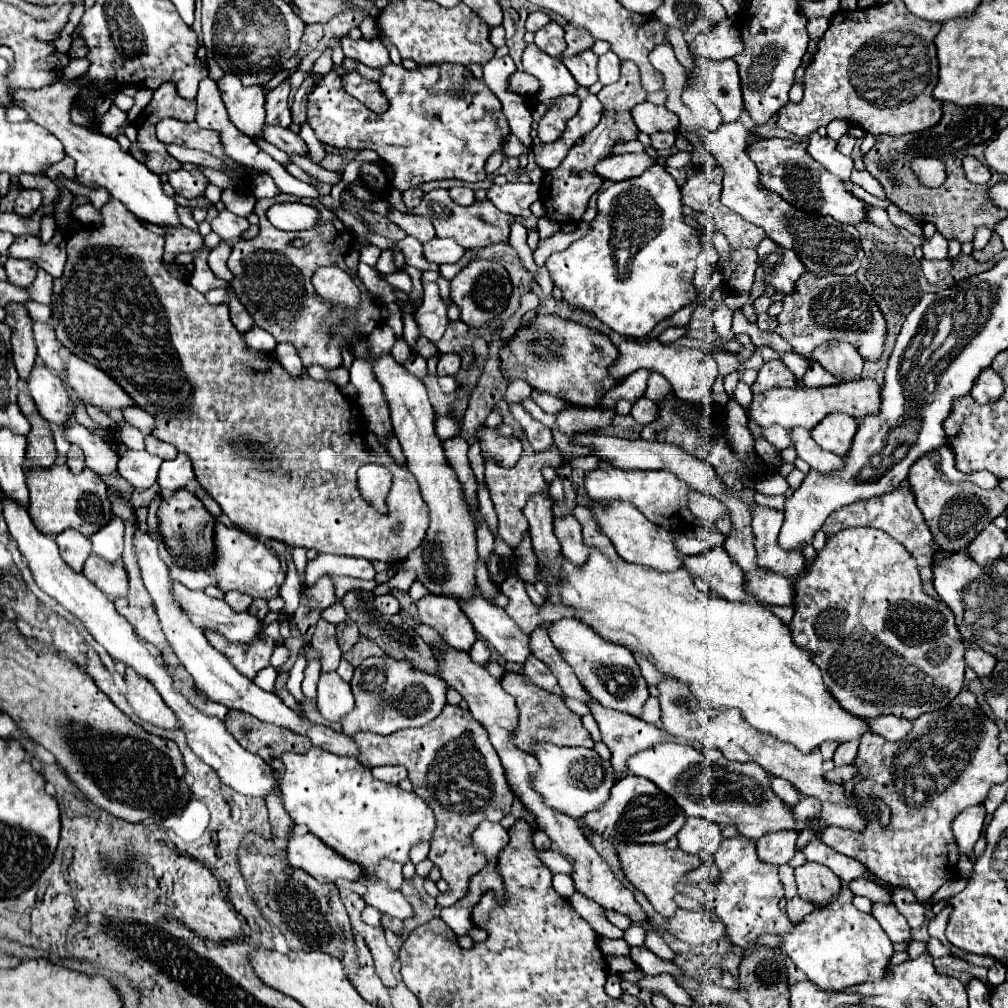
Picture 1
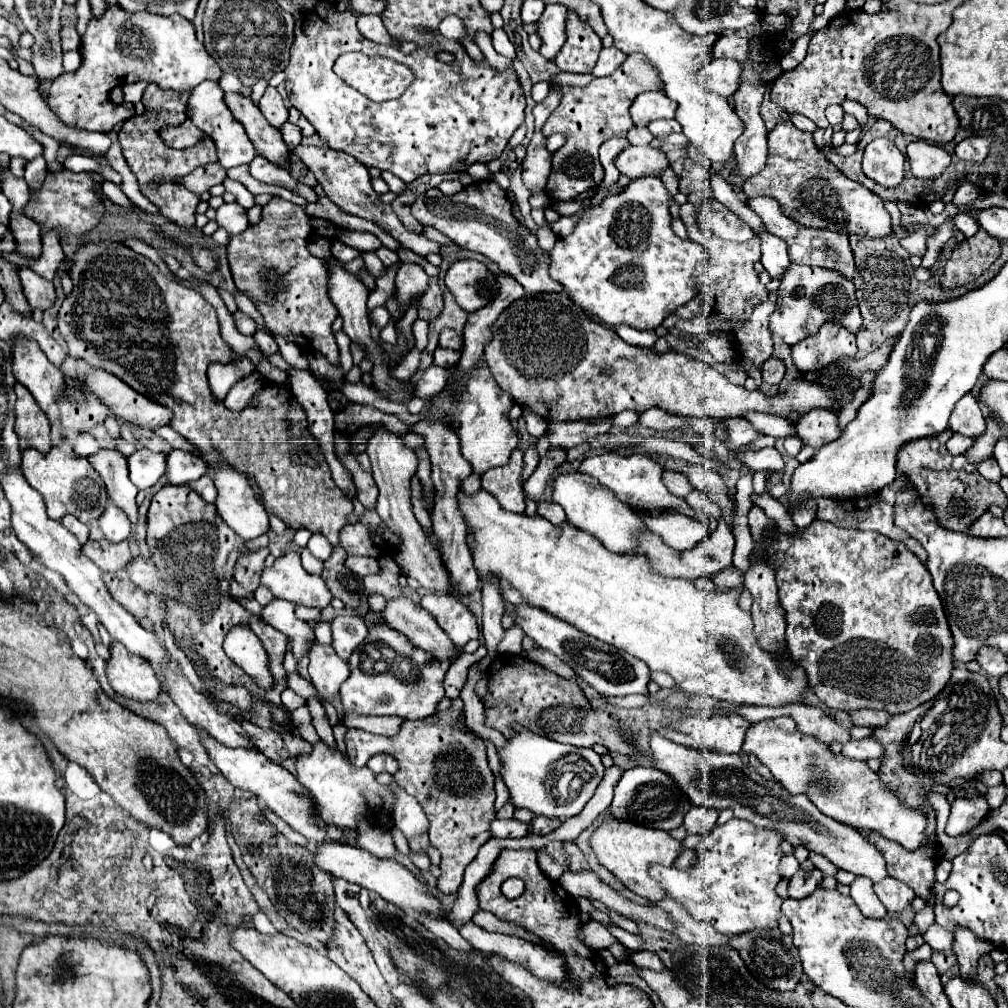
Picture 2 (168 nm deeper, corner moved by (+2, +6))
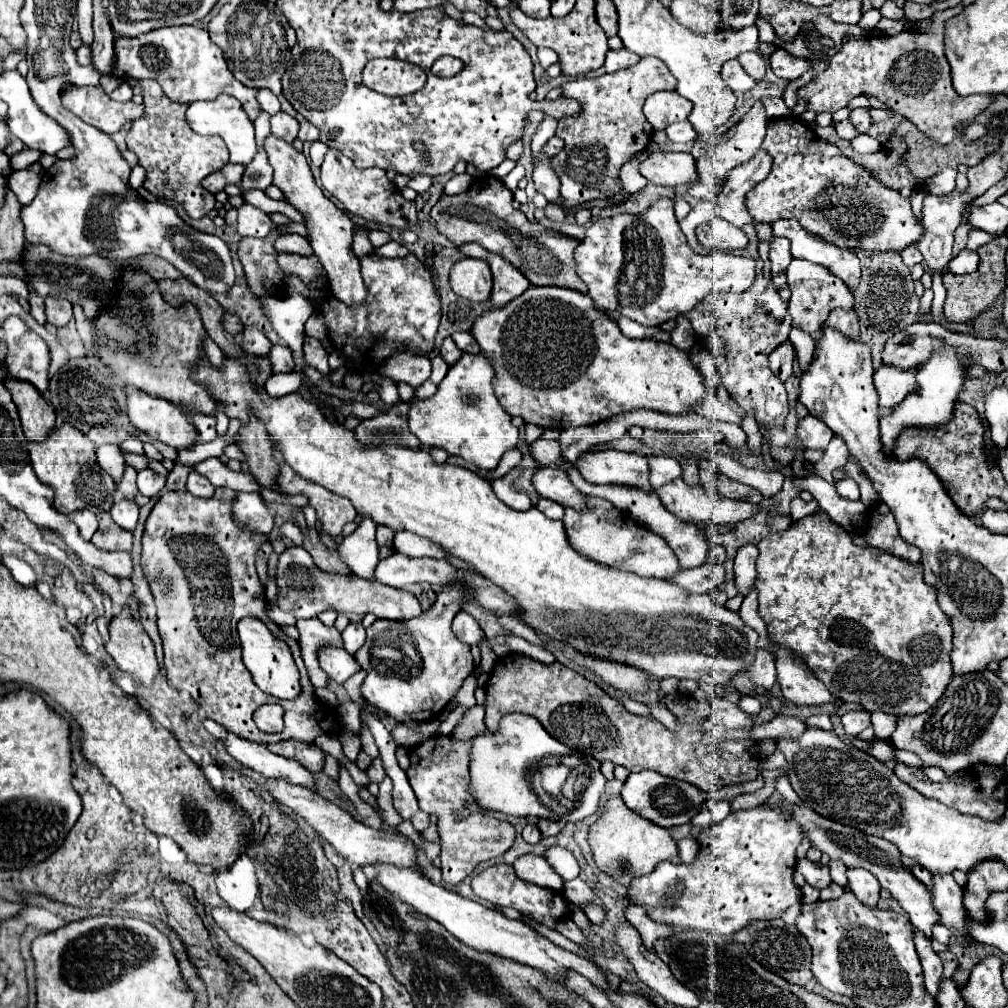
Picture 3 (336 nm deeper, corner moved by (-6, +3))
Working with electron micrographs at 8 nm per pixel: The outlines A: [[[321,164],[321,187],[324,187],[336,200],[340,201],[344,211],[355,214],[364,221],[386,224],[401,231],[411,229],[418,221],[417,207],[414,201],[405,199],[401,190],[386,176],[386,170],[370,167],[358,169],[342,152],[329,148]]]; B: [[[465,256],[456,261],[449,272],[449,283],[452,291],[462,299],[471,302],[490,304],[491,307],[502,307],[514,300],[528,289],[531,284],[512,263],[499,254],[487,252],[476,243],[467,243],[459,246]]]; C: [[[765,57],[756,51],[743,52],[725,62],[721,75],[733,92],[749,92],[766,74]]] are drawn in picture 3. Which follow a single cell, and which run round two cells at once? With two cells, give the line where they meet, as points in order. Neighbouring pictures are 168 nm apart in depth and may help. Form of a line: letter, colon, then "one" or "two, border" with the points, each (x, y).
A: one
B: two, border (465, 257), (481, 258), (489, 266), (492, 287), (488, 303)
C: two, border (737, 58), (743, 69), (757, 81)

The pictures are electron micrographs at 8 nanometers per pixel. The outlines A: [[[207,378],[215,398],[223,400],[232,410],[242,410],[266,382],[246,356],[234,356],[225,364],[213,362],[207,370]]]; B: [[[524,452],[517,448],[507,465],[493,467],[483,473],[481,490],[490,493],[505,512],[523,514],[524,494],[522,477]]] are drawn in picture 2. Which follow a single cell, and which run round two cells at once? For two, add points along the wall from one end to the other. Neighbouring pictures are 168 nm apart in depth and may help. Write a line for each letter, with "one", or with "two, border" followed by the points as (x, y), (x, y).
A: two, border (256, 372), (254, 371), (242, 378), (223, 399)
B: one

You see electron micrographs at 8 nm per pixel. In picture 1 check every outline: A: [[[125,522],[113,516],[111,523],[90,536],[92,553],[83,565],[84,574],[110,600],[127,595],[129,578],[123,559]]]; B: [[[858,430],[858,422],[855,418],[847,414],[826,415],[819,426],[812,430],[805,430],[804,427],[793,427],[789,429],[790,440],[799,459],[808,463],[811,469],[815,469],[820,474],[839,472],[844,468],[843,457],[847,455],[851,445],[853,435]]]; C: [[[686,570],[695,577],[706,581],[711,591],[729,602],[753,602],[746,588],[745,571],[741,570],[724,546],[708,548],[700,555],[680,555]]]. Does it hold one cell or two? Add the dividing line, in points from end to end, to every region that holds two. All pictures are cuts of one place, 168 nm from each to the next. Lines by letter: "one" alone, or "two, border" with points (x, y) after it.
A: two, border (92, 552), (109, 561), (115, 561), (120, 558)
B: two, border (811, 430), (810, 436), (815, 442), (822, 448), (842, 457)
C: one

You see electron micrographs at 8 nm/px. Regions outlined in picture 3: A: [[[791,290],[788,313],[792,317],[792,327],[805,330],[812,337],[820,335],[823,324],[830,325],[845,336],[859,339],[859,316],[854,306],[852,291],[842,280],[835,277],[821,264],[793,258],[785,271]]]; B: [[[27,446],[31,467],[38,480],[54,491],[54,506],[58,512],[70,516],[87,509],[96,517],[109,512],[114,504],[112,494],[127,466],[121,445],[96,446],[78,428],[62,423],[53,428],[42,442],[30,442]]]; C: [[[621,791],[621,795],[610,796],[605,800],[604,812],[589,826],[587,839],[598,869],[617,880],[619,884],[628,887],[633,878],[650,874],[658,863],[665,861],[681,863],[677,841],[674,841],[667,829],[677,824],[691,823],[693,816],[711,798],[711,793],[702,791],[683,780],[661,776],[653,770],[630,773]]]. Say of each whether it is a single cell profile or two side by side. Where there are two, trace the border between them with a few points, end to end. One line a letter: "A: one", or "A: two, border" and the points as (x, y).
A: two, border (852, 308), (835, 307), (826, 316), (825, 323)
B: two, border (97, 446), (95, 450), (96, 462), (117, 484)
C: two, border (621, 795), (623, 803), (635, 814), (666, 829)

